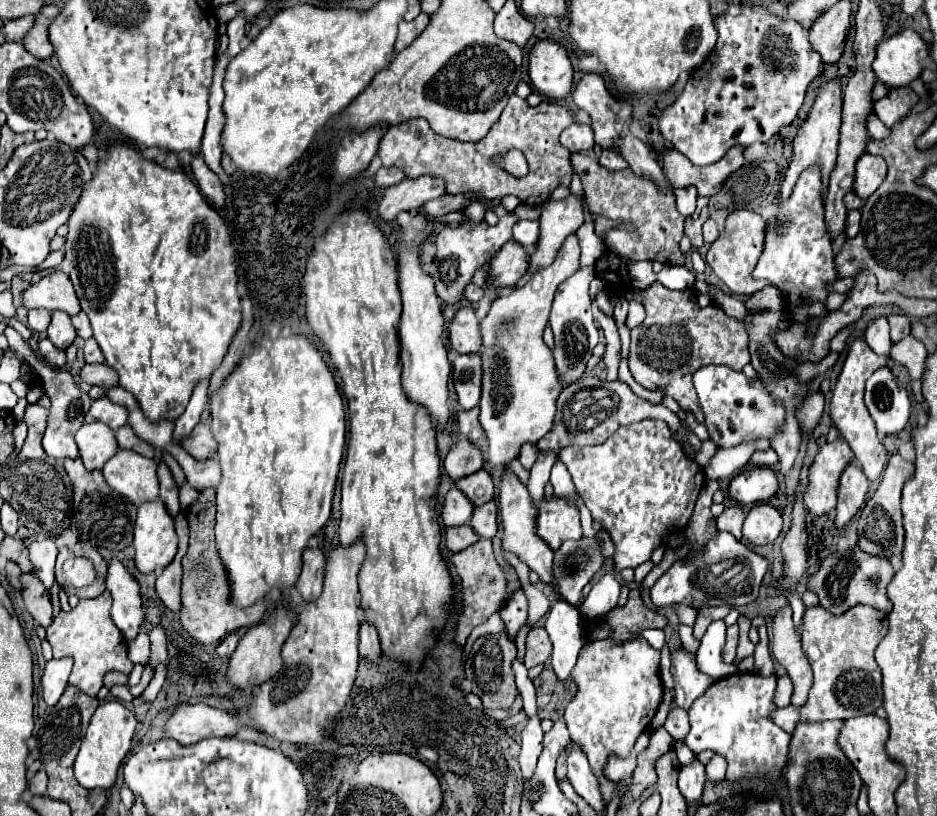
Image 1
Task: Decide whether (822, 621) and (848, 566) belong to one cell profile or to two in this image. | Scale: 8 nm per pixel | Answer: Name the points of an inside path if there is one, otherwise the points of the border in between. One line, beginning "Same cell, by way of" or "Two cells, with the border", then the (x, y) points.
Two cells, with the border (819, 604), (835, 615), (842, 615), (847, 612), (847, 609), (860, 604), (870, 605), (888, 614)

